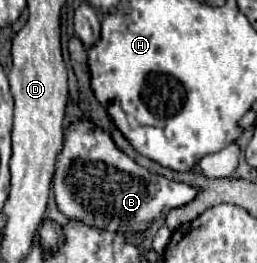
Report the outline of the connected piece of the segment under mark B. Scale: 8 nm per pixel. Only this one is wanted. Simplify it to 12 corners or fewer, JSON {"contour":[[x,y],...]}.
{"contour":[[85,119],[53,187],[65,217],[127,235],[197,191],[139,167]]}

